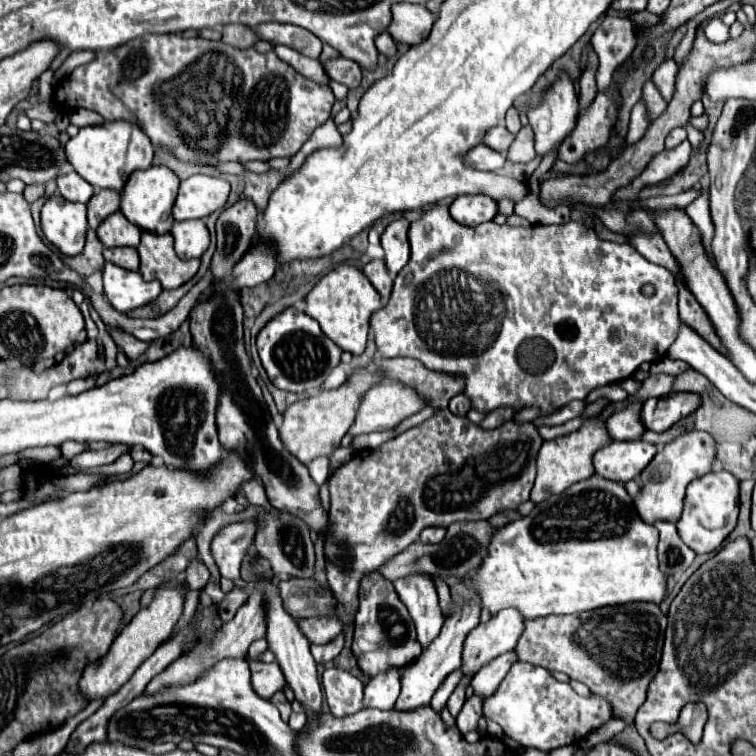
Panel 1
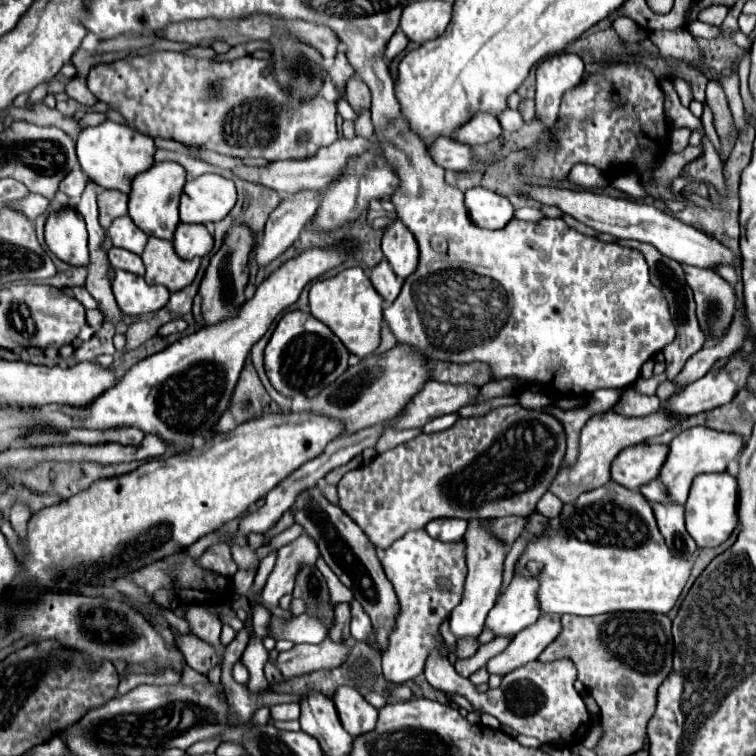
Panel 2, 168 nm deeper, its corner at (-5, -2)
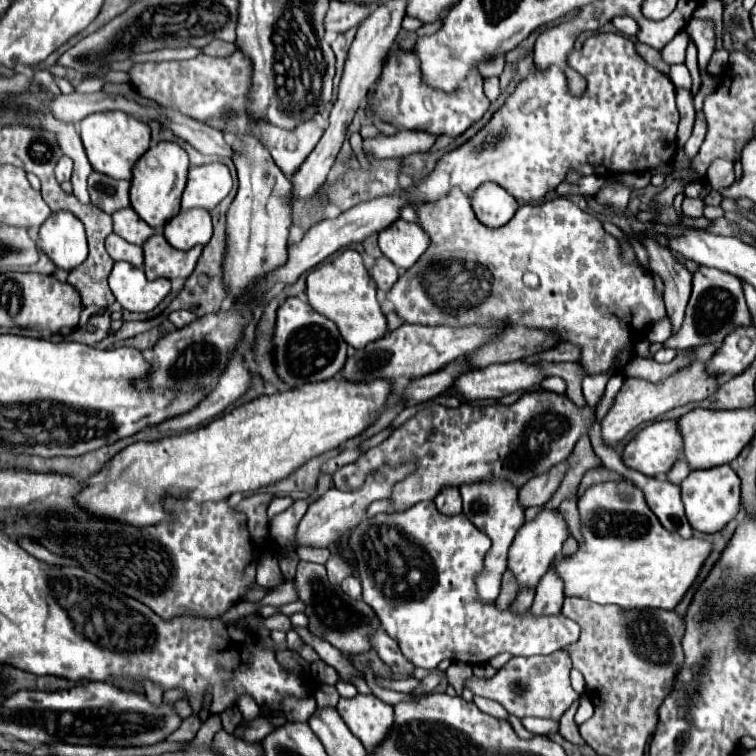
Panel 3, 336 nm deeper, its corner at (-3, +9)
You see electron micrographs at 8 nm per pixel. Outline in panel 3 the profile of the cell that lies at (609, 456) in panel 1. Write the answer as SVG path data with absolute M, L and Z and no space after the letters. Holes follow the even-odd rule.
M659 421L639 431L623 449L623 463L647 477L665 475L681 453L677 421Z

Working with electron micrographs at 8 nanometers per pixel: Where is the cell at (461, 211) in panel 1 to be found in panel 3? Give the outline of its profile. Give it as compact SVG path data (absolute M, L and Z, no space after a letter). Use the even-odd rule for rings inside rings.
M483 183L477 187L471 195L471 205L477 219L487 227L505 225L519 209L517 199L497 183Z

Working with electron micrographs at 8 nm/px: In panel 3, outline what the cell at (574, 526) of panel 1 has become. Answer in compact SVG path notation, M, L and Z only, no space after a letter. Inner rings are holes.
M605 481L591 485L577 503L581 519L583 543L571 557L553 559L553 569L559 579L565 583L567 597L583 597L593 603L615 603L625 609L631 607L657 607L673 609L685 591L695 581L703 561L711 553L711 545L705 539L683 539L675 533L669 533L655 513L647 507L643 491L631 481Z

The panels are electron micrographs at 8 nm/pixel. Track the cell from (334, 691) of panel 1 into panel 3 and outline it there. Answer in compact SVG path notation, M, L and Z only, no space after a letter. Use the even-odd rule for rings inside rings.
M357 693L351 699L341 697L337 711L351 733L361 739L367 753L371 753L371 749L383 741L383 733L387 733L393 721L393 707L379 701L375 695Z

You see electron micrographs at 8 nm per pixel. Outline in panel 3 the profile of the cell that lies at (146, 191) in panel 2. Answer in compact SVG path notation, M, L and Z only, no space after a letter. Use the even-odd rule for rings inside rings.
M169 141L157 143L147 153L143 153L143 157L139 157L139 161L133 165L133 177L129 189L131 207L153 229L161 231L163 225L179 213L181 193L187 183L187 169L189 169L187 153L177 143L169 143Z

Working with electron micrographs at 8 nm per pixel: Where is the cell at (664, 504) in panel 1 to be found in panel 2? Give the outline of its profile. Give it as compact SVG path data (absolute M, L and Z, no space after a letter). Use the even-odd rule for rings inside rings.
M693 426L693 428L687 428L685 432L677 434L673 438L673 442L669 444L669 456L667 456L661 476L659 476L659 480L669 490L669 500L685 504L693 478L699 474L705 474L705 472L725 472L727 464L737 458L741 448L743 448L741 436L729 434L729 432L717 432L717 430L703 428L703 426Z

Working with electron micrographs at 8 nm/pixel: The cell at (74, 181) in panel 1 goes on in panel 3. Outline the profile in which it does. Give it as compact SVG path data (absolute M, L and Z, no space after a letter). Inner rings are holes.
M63 155L63 157L59 159L57 167L55 167L55 177L57 177L59 183L63 183L63 181L69 181L69 179L71 179L71 173L73 173L73 161Z

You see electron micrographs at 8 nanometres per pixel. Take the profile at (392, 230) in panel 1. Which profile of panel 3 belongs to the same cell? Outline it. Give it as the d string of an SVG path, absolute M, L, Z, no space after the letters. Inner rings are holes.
M397 219L379 233L379 247L399 269L409 269L429 247L429 237L417 223Z

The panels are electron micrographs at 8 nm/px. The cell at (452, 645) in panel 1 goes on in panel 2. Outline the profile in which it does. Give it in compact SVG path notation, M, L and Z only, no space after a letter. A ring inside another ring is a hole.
M471 520L469 528L465 532L469 574L467 574L467 582L465 582L463 600L451 612L451 618L449 618L451 632L457 638L481 634L485 618L487 618L489 610L493 608L493 604L501 592L501 584L503 584L503 562L505 562L507 548L505 548L505 544L501 544L501 540L493 540L493 536L489 536L489 528L485 528L485 524L489 524L489 520Z

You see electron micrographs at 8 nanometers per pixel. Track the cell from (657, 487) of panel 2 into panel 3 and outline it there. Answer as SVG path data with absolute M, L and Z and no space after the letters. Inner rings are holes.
M679 461L679 465L675 463L675 465L671 467L671 471L665 475L665 479L667 479L667 481L671 481L671 483L675 483L675 485L679 485L687 475L689 475L687 463L685 463L685 461L683 461L683 463Z

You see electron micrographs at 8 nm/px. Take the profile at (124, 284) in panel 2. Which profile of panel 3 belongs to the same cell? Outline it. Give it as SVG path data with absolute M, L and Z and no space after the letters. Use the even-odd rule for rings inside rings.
M119 261L115 263L109 275L109 287L123 309L147 313L165 299L165 295L171 291L171 281L167 279L149 281L143 269Z

